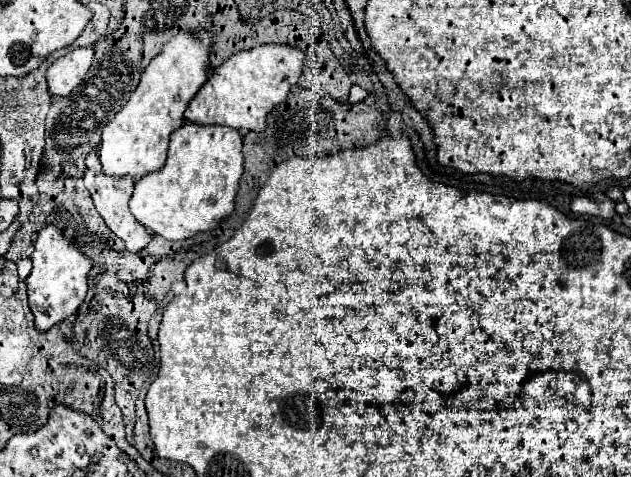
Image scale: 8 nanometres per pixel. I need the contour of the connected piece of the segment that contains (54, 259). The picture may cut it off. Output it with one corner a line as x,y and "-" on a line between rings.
44,226
38,232
32,252
32,272
26,278
28,301
34,314
34,324
40,332
46,332
54,324
60,324
68,316
76,314
78,306
84,302
88,292
88,272
92,270
92,260
76,246
74,240
68,240
62,230
56,226

